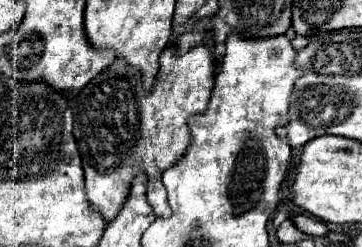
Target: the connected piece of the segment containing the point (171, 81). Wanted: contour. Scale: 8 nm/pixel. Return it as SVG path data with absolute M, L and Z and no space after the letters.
M211 40L195 46L183 56L175 54L175 46L169 44L165 52L161 54L159 62L159 74L155 78L155 84L151 92L145 92L141 88L141 76L137 76L135 68L129 68L125 60L115 60L105 72L101 72L97 78L93 78L71 102L73 108L73 136L79 146L79 154L83 160L83 170L85 170L85 194L93 210L97 210L105 222L115 220L119 208L123 208L129 188L135 180L137 174L145 176L155 176L159 178L167 168L177 164L187 146L191 144L191 130L187 124L187 118L195 114L203 114L205 106L209 104L209 96L213 90L213 76L215 76L215 60L211 54L213 46Z

